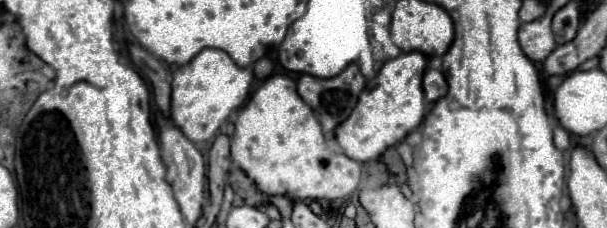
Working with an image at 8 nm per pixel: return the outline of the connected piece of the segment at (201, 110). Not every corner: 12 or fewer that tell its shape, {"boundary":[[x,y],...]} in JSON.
{"boundary":[[203,49],[173,75],[171,117],[209,141],[243,105],[253,71]]}

